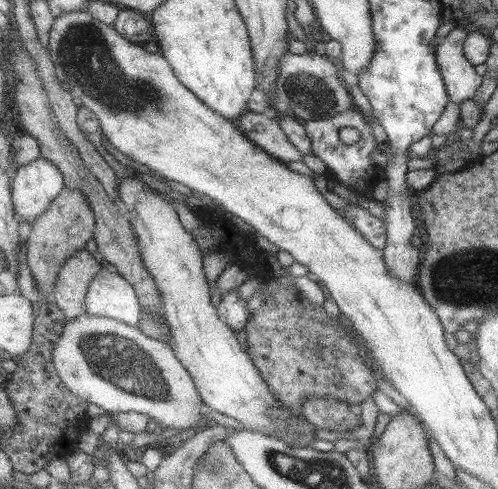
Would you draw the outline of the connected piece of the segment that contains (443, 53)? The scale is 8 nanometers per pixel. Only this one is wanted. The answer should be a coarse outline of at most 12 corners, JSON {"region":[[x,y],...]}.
{"region":[[449,30],[435,47],[448,100],[459,105],[481,86],[463,55],[468,34]]}

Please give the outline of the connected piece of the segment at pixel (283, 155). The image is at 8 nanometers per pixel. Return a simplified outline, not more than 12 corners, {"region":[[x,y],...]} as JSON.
{"region":[[246,110],[234,125],[283,163],[302,161],[272,116]]}

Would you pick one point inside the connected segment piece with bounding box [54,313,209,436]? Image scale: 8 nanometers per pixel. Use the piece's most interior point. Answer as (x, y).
(113, 365)

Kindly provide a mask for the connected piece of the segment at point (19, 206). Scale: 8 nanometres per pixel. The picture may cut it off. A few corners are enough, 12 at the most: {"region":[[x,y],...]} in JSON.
{"region":[[40,157],[12,180],[17,216],[33,225],[65,188]]}

